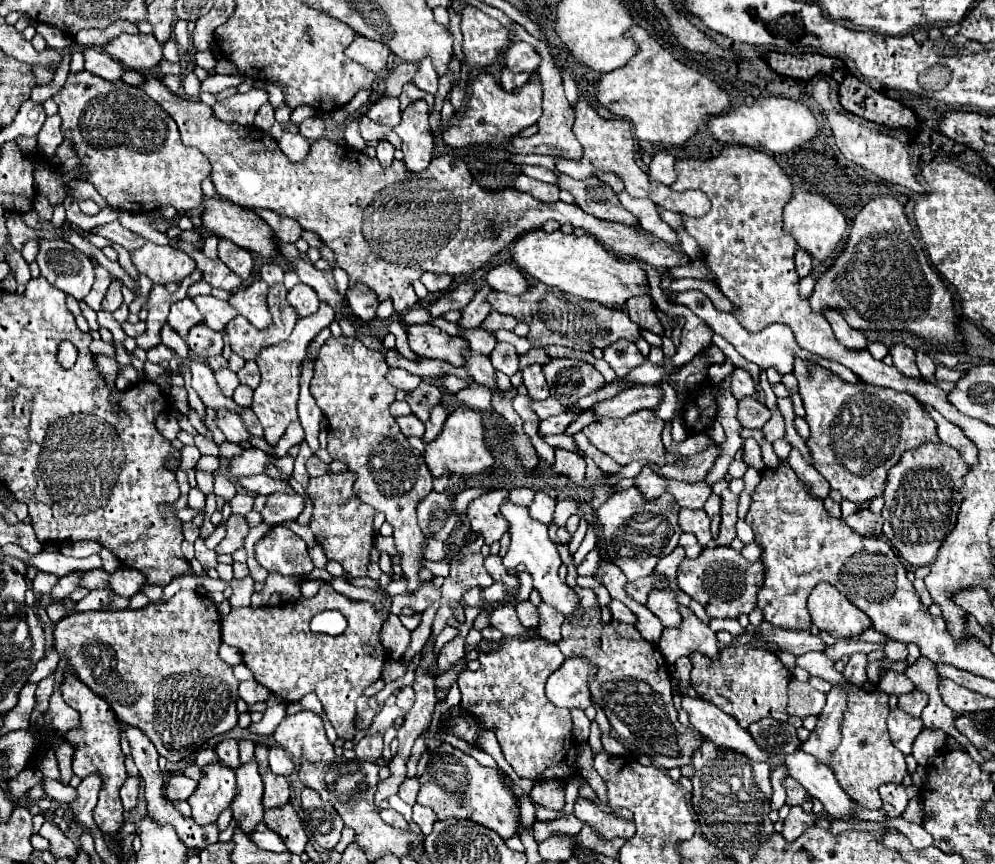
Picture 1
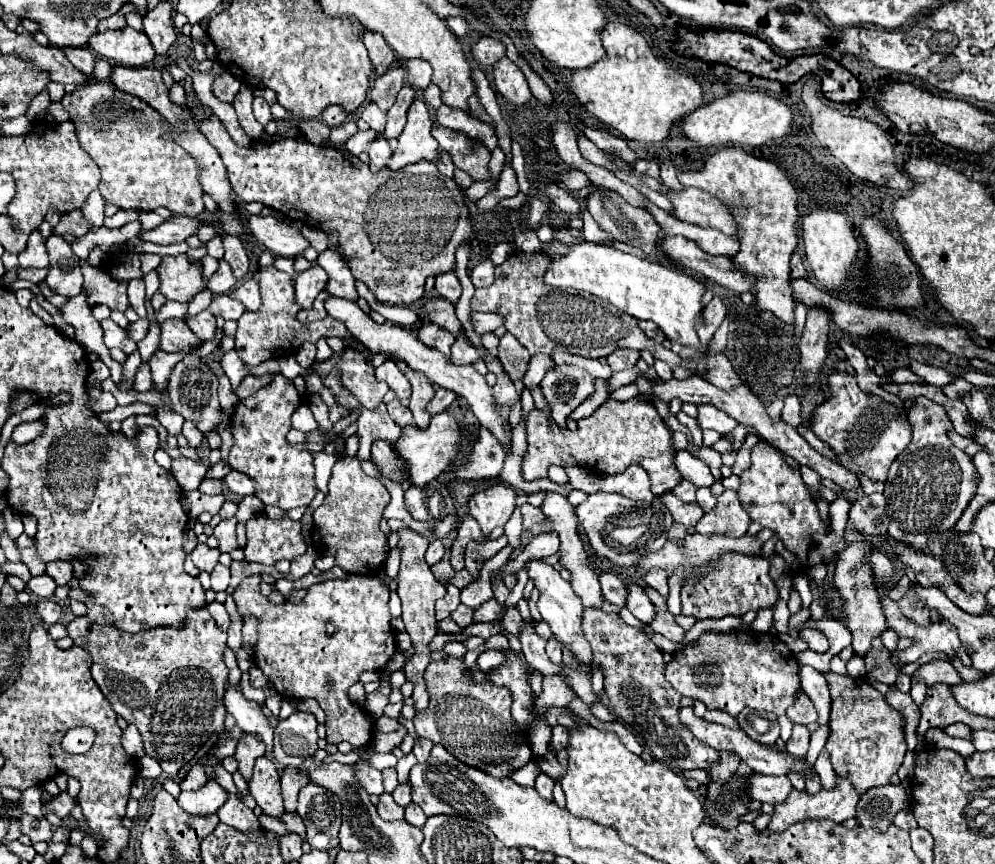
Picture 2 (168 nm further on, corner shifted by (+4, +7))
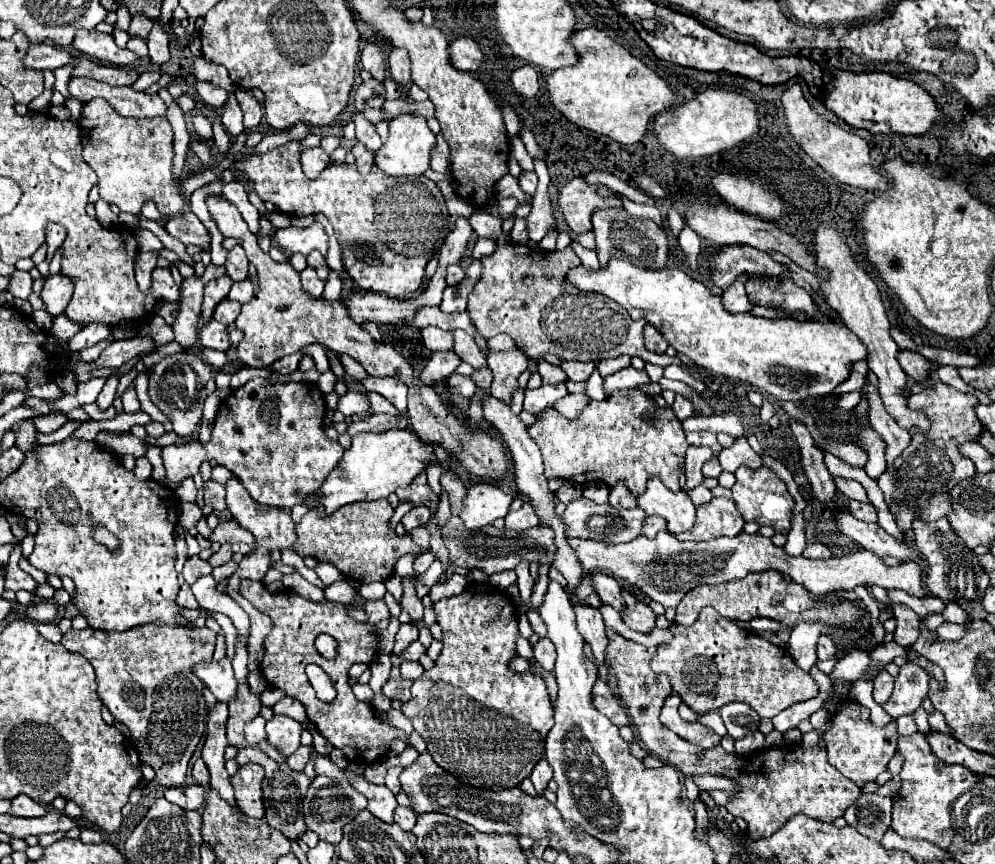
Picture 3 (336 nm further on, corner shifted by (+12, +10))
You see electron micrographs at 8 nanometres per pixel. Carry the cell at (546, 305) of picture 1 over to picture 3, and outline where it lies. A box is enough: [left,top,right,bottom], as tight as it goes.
[468,243,702,379]

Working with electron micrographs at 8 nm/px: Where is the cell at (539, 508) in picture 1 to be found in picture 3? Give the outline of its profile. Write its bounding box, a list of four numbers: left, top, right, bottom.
[528,389,688,495]

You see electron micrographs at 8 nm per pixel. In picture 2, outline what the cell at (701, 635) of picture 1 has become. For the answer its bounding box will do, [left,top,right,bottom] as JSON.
[644,588,684,642]

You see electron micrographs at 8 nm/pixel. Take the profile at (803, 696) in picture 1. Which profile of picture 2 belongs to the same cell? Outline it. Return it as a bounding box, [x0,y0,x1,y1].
[786,692,818,726]

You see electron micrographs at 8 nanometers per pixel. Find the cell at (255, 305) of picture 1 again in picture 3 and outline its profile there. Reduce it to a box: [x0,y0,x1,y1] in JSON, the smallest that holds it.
[228,279,254,303]

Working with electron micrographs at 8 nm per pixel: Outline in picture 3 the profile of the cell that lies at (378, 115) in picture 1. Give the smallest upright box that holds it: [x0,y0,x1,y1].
[352,111,382,151]

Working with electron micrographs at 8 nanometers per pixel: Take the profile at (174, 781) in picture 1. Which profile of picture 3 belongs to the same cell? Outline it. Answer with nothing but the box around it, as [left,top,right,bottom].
[192,759,208,785]

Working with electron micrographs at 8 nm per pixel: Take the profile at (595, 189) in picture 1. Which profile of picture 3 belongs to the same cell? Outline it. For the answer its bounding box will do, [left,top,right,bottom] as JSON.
[592,207,668,269]

